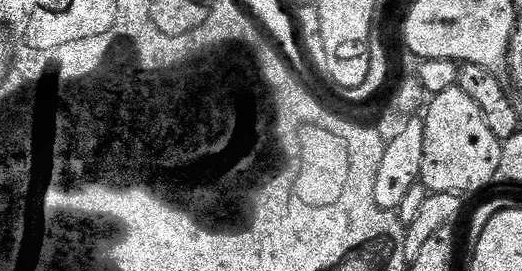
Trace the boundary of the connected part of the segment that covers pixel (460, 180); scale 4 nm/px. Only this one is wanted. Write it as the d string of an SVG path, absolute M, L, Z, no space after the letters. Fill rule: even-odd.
M454 87L427 101L423 113L426 146L422 149L422 183L429 192L469 194L484 188L500 176L502 141L494 138L482 110L460 88Z

